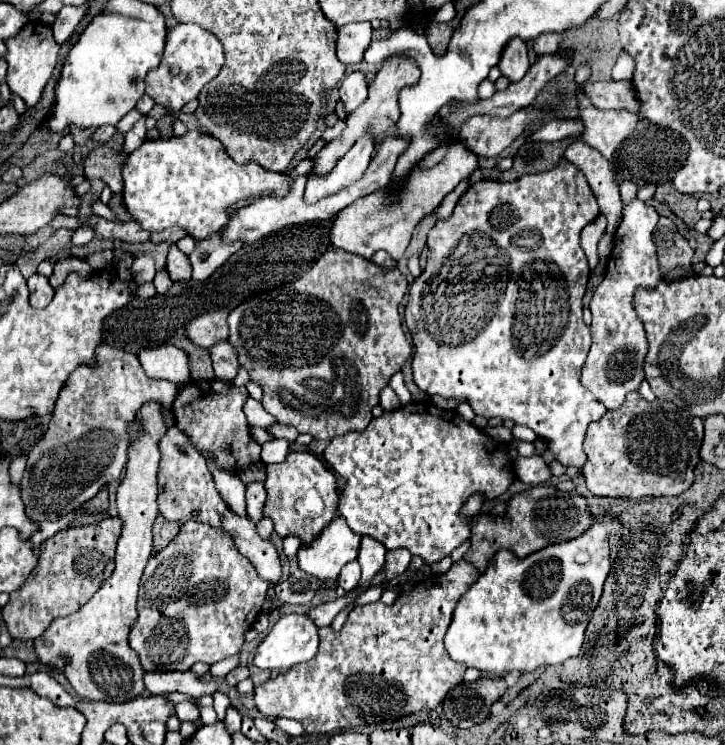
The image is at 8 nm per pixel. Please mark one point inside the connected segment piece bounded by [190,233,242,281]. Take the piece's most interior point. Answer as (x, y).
(209, 254)

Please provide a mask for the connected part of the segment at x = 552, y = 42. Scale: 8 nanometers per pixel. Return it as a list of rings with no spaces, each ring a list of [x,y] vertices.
[[[540,35],[540,39],[536,39],[532,43],[532,49],[534,49],[534,55],[540,57],[540,55],[556,55],[560,45],[564,41],[564,35]]]

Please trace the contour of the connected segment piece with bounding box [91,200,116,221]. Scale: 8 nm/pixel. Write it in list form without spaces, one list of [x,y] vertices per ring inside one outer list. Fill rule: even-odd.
[[[100,200],[93,201],[91,204],[92,213],[96,216],[104,217],[105,219],[114,221],[115,215],[108,205],[103,204]]]

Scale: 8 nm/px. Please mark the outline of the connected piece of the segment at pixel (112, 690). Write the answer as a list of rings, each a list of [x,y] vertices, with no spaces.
[[[150,401],[142,405],[140,419],[146,435],[128,453],[126,475],[116,493],[118,517],[122,519],[122,533],[116,545],[116,567],[100,591],[76,613],[54,619],[46,633],[36,639],[36,653],[48,667],[60,669],[74,691],[88,701],[132,701],[144,691],[144,669],[136,653],[128,647],[128,623],[136,619],[136,597],[142,571],[152,553],[152,523],[158,515],[156,507],[156,469],[160,461],[158,439],[166,427],[162,423],[160,403]]]

